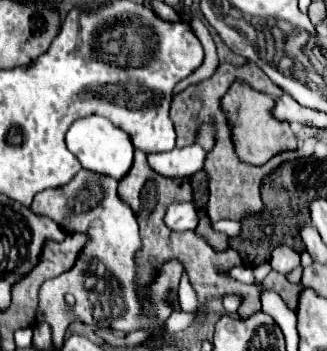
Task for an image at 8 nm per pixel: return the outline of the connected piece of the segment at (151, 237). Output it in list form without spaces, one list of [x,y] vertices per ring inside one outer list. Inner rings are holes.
[[[136,152],[134,166],[118,184],[118,194],[120,194],[120,198],[124,198],[124,202],[128,202],[128,206],[132,206],[132,212],[136,212],[136,220],[140,226],[142,248],[140,248],[140,254],[136,254],[136,286],[138,286],[138,294],[142,296],[142,310],[148,318],[154,318],[154,312],[152,312],[150,300],[144,298],[144,292],[152,284],[152,280],[158,276],[162,264],[172,260],[172,258],[182,262],[188,278],[190,278],[190,284],[198,294],[198,312],[204,310],[212,298],[224,298],[230,294],[238,294],[242,298],[242,304],[238,308],[238,316],[250,316],[261,309],[260,294],[262,289],[274,290],[282,296],[282,300],[288,304],[290,310],[296,310],[298,294],[300,294],[300,290],[304,289],[301,283],[291,284],[284,275],[272,270],[259,285],[240,284],[234,278],[230,278],[228,268],[224,268],[224,262],[236,262],[236,250],[228,248],[226,252],[220,252],[220,254],[210,252],[208,244],[202,238],[198,238],[194,232],[180,234],[180,232],[172,232],[166,228],[166,224],[162,220],[164,208],[168,208],[172,202],[186,202],[192,198],[188,178],[156,176],[148,166],[146,156],[142,152]],[[206,292],[210,292],[210,294],[206,294]]]

